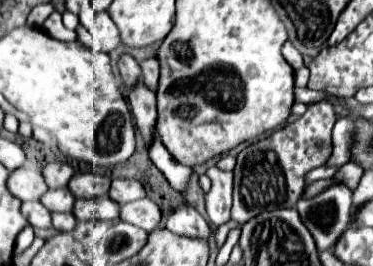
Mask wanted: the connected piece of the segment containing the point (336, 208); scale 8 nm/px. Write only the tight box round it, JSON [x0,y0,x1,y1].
[297,185,351,249]

